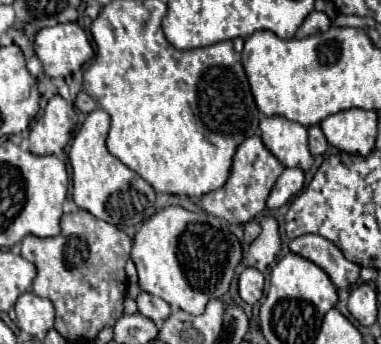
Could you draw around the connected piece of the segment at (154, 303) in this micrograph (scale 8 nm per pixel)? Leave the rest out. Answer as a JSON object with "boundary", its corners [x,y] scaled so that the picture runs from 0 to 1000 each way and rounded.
{"boundary":[[[370,849],[360,860],[360,895],[365,895],[365,907],[375,919],[396,924],[407,942],[433,936],[444,924],[444,913],[449,913],[449,895],[444,895],[444,884],[433,872],[423,872],[412,860],[396,860],[386,849]]]}

